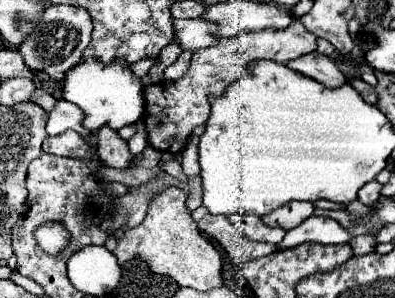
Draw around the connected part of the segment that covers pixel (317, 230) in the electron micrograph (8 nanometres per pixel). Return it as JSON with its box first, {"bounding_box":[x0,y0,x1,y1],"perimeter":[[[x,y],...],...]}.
{"bounding_box":[277,216,351,250],"perimeter":[[[309,216],[299,226],[287,230],[283,242],[277,244],[277,250],[287,250],[299,246],[303,242],[319,242],[319,244],[345,244],[351,240],[351,234],[341,228],[341,224],[333,218]]]}

